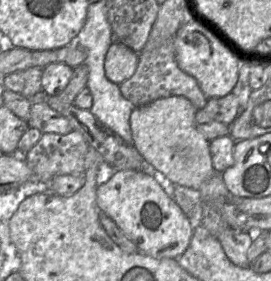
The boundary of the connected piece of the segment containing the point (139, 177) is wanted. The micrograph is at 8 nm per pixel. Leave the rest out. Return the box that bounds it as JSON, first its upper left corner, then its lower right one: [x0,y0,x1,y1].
[96,170,194,258]

